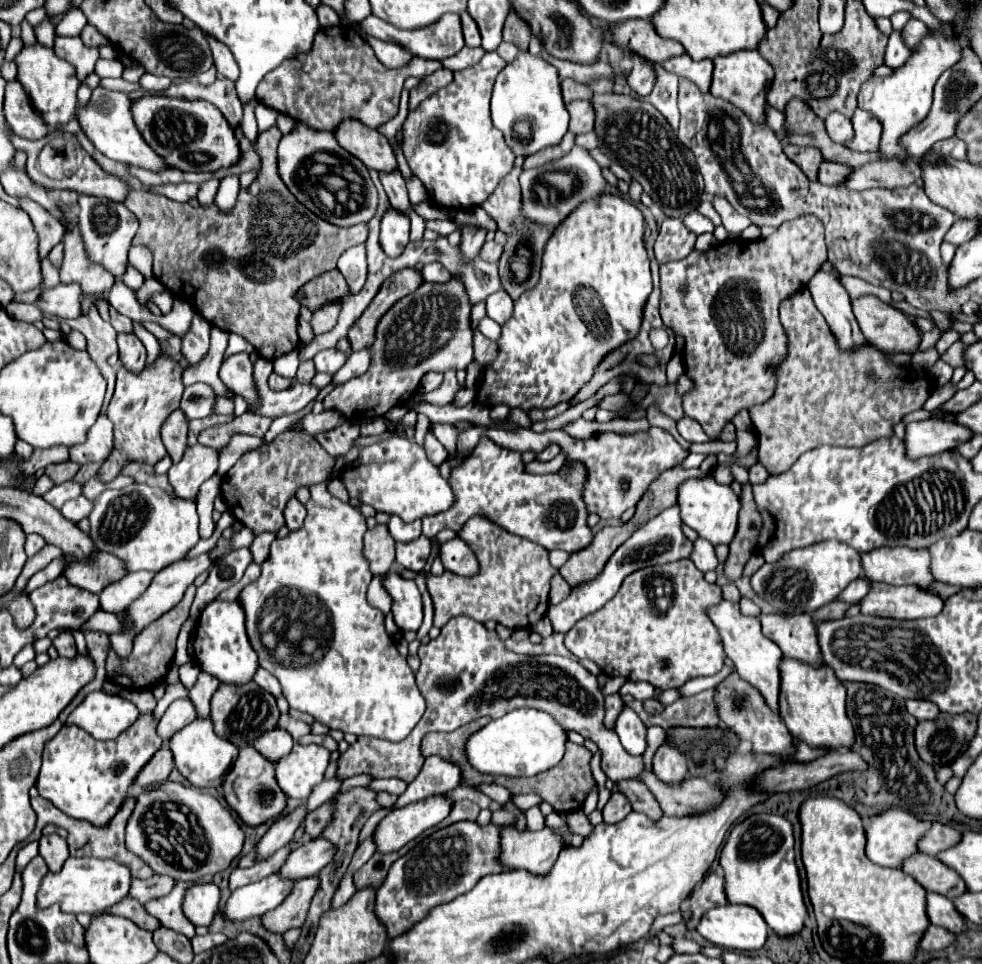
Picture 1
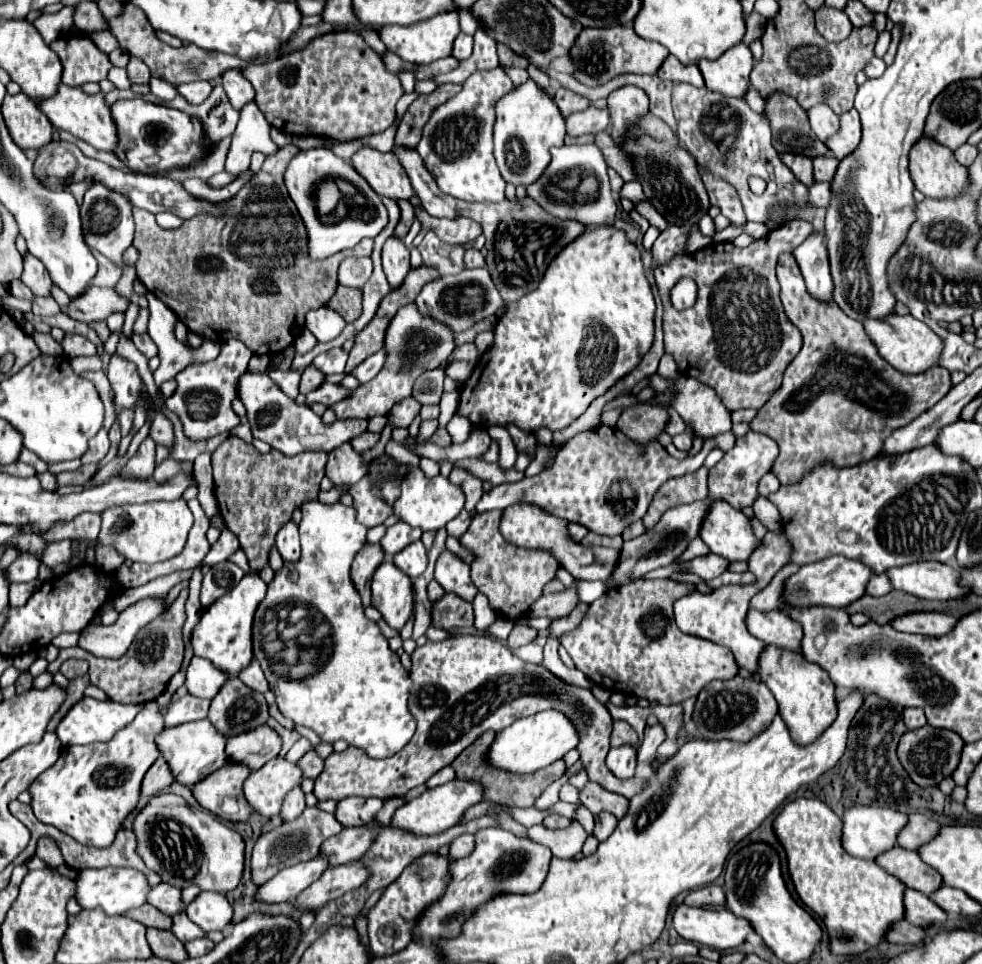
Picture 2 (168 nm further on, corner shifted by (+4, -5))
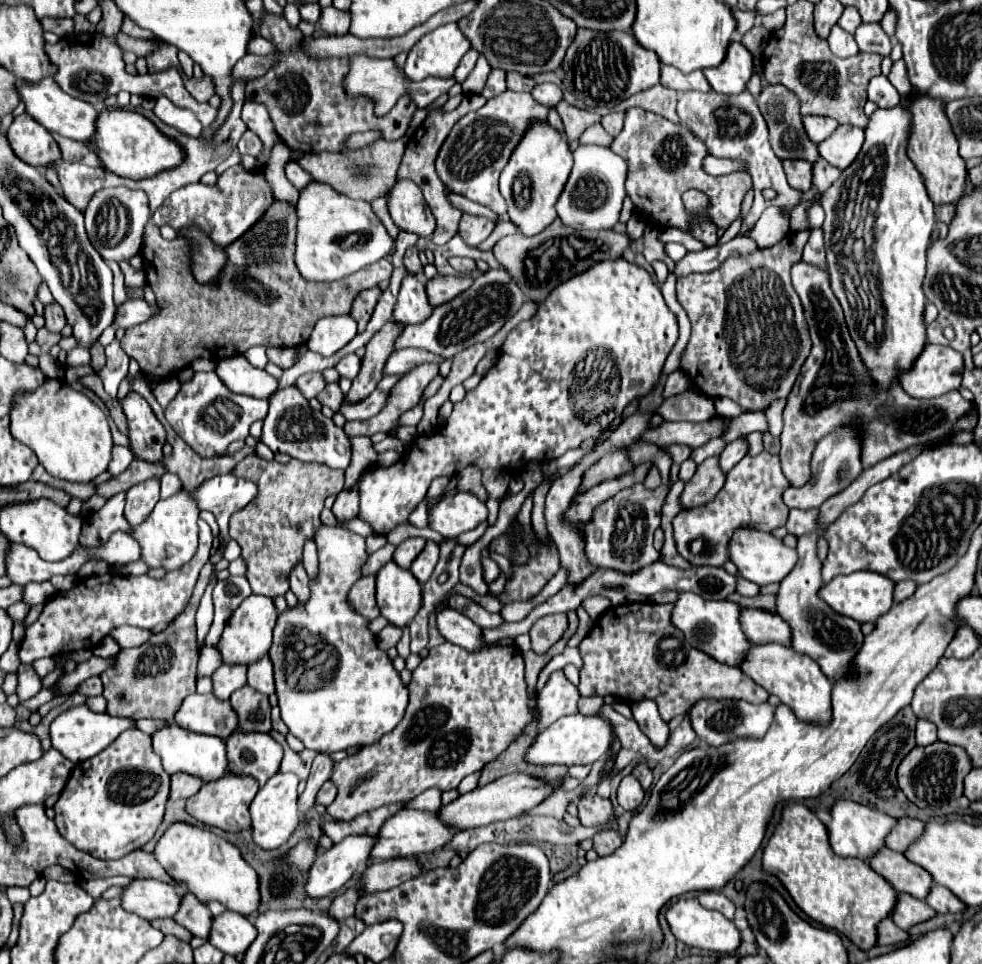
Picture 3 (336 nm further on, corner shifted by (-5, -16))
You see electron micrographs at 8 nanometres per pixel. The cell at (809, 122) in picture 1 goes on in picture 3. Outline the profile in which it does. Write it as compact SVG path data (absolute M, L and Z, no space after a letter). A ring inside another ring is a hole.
M765 86L761 90L761 94L757 96L757 104L759 110L769 126L769 144L773 148L773 152L777 154L777 158L785 160L785 158L803 158L803 160L817 160L817 144L813 144L803 130L801 124L801 114L799 114L799 100L797 96L787 90L785 86Z

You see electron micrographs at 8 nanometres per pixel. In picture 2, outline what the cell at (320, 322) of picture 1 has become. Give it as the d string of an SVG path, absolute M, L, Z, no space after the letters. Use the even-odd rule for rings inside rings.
M300 333L300 337L294 341L294 351L300 353L308 353L308 349L312 349L312 345L316 345L318 339L312 333Z

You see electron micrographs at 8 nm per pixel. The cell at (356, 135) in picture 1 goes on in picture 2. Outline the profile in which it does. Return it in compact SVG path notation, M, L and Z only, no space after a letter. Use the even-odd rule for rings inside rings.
M362 147L352 155L352 167L370 183L370 187L390 199L410 199L414 195L410 179L394 153L382 153Z

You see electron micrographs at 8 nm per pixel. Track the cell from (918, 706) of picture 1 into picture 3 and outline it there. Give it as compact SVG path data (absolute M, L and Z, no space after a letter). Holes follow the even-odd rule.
M919 720L917 722L917 746L929 746L937 742L937 728L933 722Z

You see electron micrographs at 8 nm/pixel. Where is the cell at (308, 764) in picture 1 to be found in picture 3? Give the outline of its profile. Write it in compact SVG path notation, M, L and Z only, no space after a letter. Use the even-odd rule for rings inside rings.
M277 772L263 788L259 788L255 800L251 802L251 832L253 842L263 850L275 850L283 846L291 834L299 826L299 810L297 810L297 784L299 778L295 774Z

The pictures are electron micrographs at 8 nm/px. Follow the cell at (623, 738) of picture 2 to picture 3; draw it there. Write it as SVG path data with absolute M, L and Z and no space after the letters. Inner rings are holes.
M639 762L639 764L635 766L633 776L639 780L639 784L641 784L641 788L643 788L645 792L651 790L651 784L653 784L653 772L647 768L645 762Z

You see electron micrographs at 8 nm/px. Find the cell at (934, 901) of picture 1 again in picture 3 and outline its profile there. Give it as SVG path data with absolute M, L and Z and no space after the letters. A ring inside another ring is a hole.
M899 892L897 894L897 904L891 912L891 920L903 928L909 930L911 926L925 922L929 918L933 918L937 912L933 912L933 908L929 908L923 900L917 900L913 896L909 896L907 892Z

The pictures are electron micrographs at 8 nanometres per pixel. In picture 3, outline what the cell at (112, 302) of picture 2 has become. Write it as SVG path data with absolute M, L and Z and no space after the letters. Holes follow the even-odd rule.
M143 298L141 300L127 300L121 308L117 308L117 320L113 322L115 328L131 328L137 324L143 324L151 316L155 316L161 308L149 306Z

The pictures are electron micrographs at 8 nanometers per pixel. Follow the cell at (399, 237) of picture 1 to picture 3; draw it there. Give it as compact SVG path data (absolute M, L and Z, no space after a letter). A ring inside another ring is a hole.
M405 276L397 304L393 308L391 320L397 324L419 324L425 322L433 314L433 306L427 300L425 286L417 276Z

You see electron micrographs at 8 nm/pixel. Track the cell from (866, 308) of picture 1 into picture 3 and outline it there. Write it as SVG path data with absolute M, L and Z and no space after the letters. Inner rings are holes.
M927 344L913 368L901 376L903 390L913 398L935 398L961 388L963 360L959 352Z

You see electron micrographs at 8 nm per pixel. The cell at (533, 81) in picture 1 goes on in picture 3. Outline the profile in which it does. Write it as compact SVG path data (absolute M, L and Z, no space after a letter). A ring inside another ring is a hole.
M533 122L529 132L523 136L521 144L513 152L509 164L501 172L499 180L499 190L507 202L509 220L517 226L519 234L535 236L557 218L555 202L559 200L561 190L565 188L571 166L573 156L567 140L549 124Z

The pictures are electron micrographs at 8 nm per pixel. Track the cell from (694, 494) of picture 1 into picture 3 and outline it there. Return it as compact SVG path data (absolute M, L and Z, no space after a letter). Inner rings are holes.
M739 528L733 534L733 544L729 544L731 560L739 568L739 576L745 580L751 580L759 586L781 582L797 564L797 550L785 546L779 538L767 534L767 532L757 532L753 528Z

